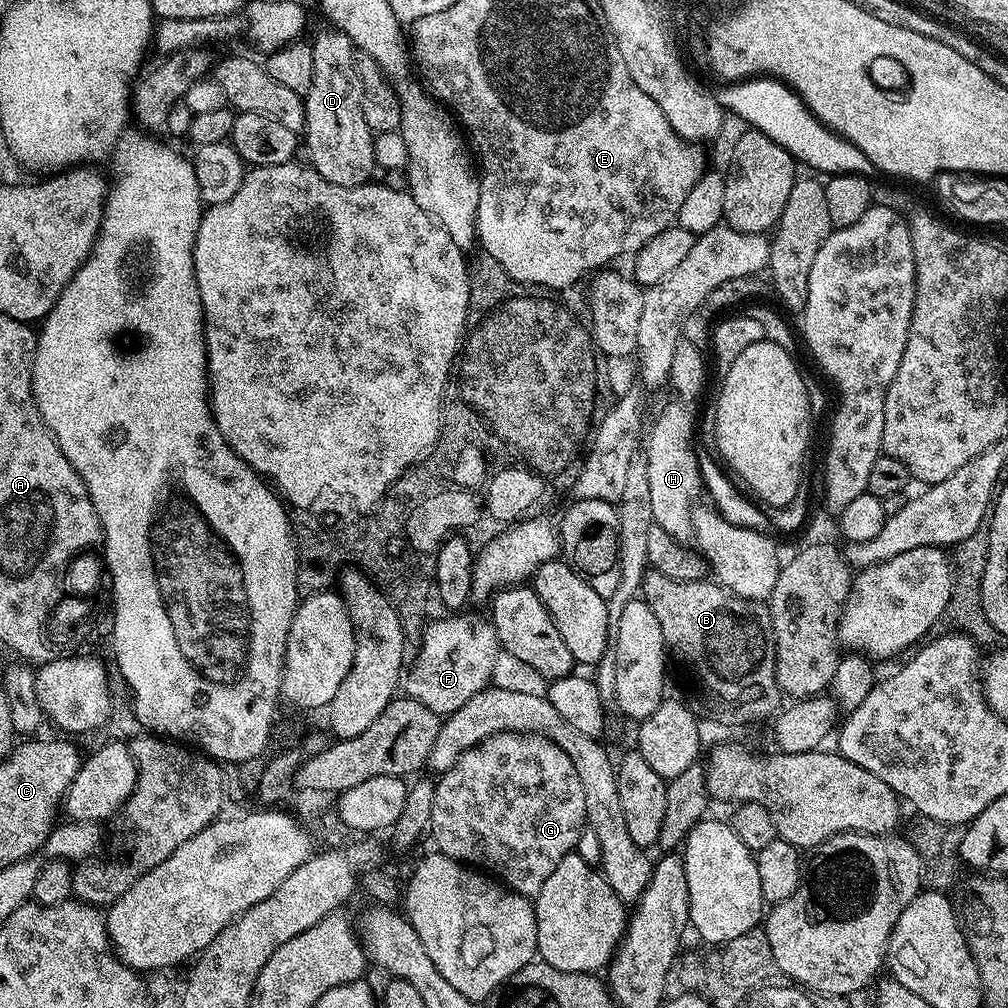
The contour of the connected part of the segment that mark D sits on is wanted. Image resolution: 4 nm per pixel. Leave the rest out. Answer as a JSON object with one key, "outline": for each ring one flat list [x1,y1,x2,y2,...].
{"outline":[[328,26,325,32,320,32,310,40,314,54,314,82,310,86,308,95,304,97,306,122,302,140,308,143,307,163,326,182,334,182,334,186,353,188,359,184,369,183,373,179,372,172,377,171,374,158,374,134,370,126,366,126,366,118,362,112,363,88,360,75,356,69,358,59,357,49,345,32,335,26]]}

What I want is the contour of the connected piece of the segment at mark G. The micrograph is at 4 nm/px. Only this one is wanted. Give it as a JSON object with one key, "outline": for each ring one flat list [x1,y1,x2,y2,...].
{"outline":[[499,732,486,738,478,746,466,750,466,754,462,754,450,770,439,773,432,807,430,836,436,839,435,847,443,856,448,856,451,860,459,860,469,866,475,866,477,869,499,878,513,892,521,892,524,896,535,898,542,890,542,882,546,882,546,878,550,878,550,874,554,874,554,866,558,866,558,862,562,862,562,858,566,858,568,853,575,849,577,842,580,841,580,835,585,830,587,819,584,783,580,780,578,770,574,770,574,762,570,762,566,750,562,750,553,740,548,740,545,736,526,732]]}

